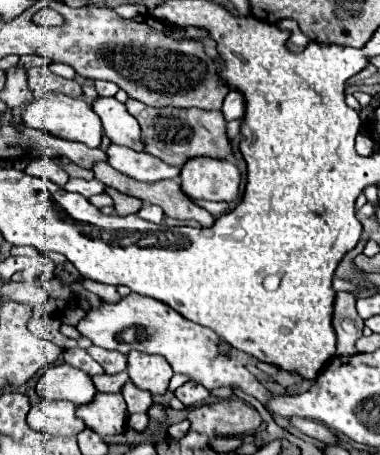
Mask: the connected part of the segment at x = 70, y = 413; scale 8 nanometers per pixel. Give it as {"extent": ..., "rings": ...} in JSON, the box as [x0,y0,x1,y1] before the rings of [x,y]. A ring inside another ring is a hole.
{"extent":[28,400,84,436],"rings":[[[42,400],[28,412],[28,426],[50,434],[50,436],[76,436],[84,430],[84,422],[76,416],[76,406],[72,402]]]}

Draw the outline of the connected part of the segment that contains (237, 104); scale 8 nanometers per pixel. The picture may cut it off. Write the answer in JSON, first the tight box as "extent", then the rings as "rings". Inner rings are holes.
{"extent":[222,90,246,122],"rings":[[[230,90],[228,96],[224,98],[224,106],[222,106],[222,114],[224,118],[230,122],[230,120],[236,120],[236,118],[242,118],[242,114],[246,112],[246,100],[242,96],[240,90]]]}

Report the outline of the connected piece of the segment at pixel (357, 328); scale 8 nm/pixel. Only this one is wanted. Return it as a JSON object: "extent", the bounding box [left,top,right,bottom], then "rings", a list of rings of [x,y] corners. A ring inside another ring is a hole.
{"extent":[334,292,364,354],"rings":[[[338,292],[338,296],[336,296],[334,318],[336,320],[350,320],[344,326],[334,326],[334,332],[336,332],[336,338],[338,338],[338,342],[336,342],[336,354],[354,354],[356,352],[354,344],[362,336],[364,320],[358,318],[358,314],[354,310],[354,302],[356,302],[356,298],[352,294],[348,294],[348,292]],[[346,298],[348,298],[348,306],[352,302],[352,312],[350,314],[346,314],[346,310],[342,308],[344,306],[342,300],[346,300]]]}

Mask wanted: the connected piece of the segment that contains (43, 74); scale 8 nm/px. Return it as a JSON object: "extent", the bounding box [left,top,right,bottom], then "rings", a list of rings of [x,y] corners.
{"extent":[26,68,80,96],"rings":[[[26,68],[26,82],[28,88],[34,92],[34,96],[46,94],[46,92],[62,92],[68,96],[80,96],[80,84],[76,80],[66,80],[62,76],[52,74],[48,68]]]}

